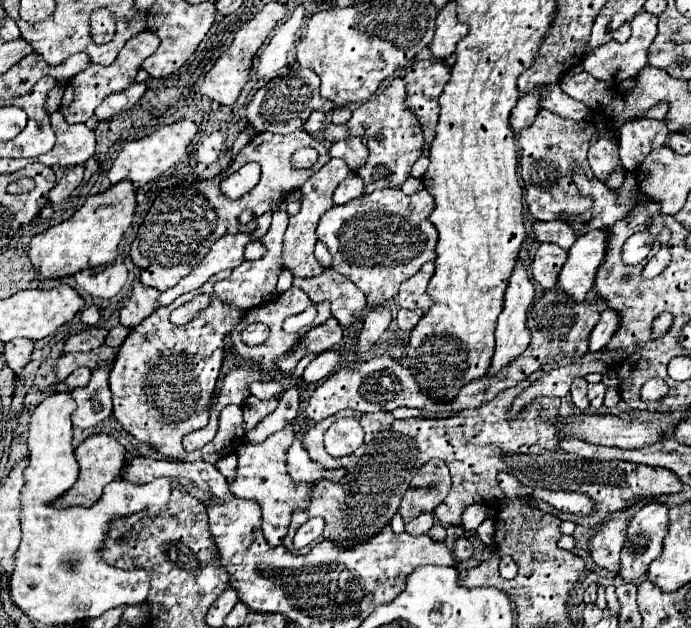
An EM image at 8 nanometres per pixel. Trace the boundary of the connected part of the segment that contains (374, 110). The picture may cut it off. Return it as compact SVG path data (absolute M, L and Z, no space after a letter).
M393 79L391 85L383 89L383 93L361 103L361 107L353 111L345 125L325 125L327 141L341 141L347 135L365 135L369 139L369 161L357 169L357 175L365 181L365 193L373 193L385 187L401 187L407 181L413 163L419 159L419 155L423 155L421 125L417 125L417 117L405 109L403 79Z

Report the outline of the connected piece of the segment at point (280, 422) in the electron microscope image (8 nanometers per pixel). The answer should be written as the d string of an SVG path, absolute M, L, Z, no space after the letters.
M291 381L289 389L279 399L279 407L269 417L265 417L261 425L257 425L253 431L247 433L247 441L249 443L265 441L271 433L283 429L289 421L293 421L297 417L297 411L299 411L299 389L297 381Z

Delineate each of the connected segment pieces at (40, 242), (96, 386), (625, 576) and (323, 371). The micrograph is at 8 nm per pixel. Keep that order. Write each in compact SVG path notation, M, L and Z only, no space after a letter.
M121 181L107 189L105 193L93 195L85 205L73 213L67 221L35 235L29 245L29 259L41 279L61 279L75 275L77 271L89 267L109 265L117 257L117 245L123 239L123 233L131 225L135 213L135 187L131 181Z
M109 367L95 369L87 387L71 391L71 397L77 403L73 413L73 427L95 427L111 415L111 391L107 375Z
M647 503L643 505L635 515L633 519L629 521L629 527L627 527L627 537L625 537L625 543L623 543L623 549L621 549L621 569L619 569L619 577L623 581L637 581L641 579L651 561L657 559L661 555L661 549L663 549L663 537L667 535L667 529L669 529L669 505L667 503Z
M339 349L325 351L307 365L307 369L303 373L303 381L305 383L317 383L317 381L329 377L339 367L339 363L341 363L341 351Z

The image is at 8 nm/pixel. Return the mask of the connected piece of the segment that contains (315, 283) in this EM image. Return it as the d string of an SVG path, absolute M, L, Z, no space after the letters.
M327 269L321 277L293 279L293 287L303 289L313 303L329 301L333 317L343 325L351 327L357 315L365 309L365 295L347 277L341 277L335 269Z

